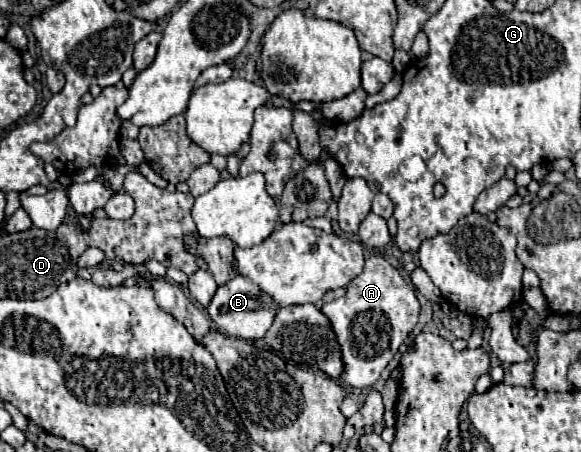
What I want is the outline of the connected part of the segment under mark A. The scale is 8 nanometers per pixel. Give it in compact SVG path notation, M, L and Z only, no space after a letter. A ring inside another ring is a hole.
M370 255L364 271L346 285L346 295L322 305L322 313L330 319L336 339L342 347L344 375L342 381L364 389L378 381L382 369L398 353L400 345L408 339L418 323L420 301L416 289L404 281L394 265L382 255Z

